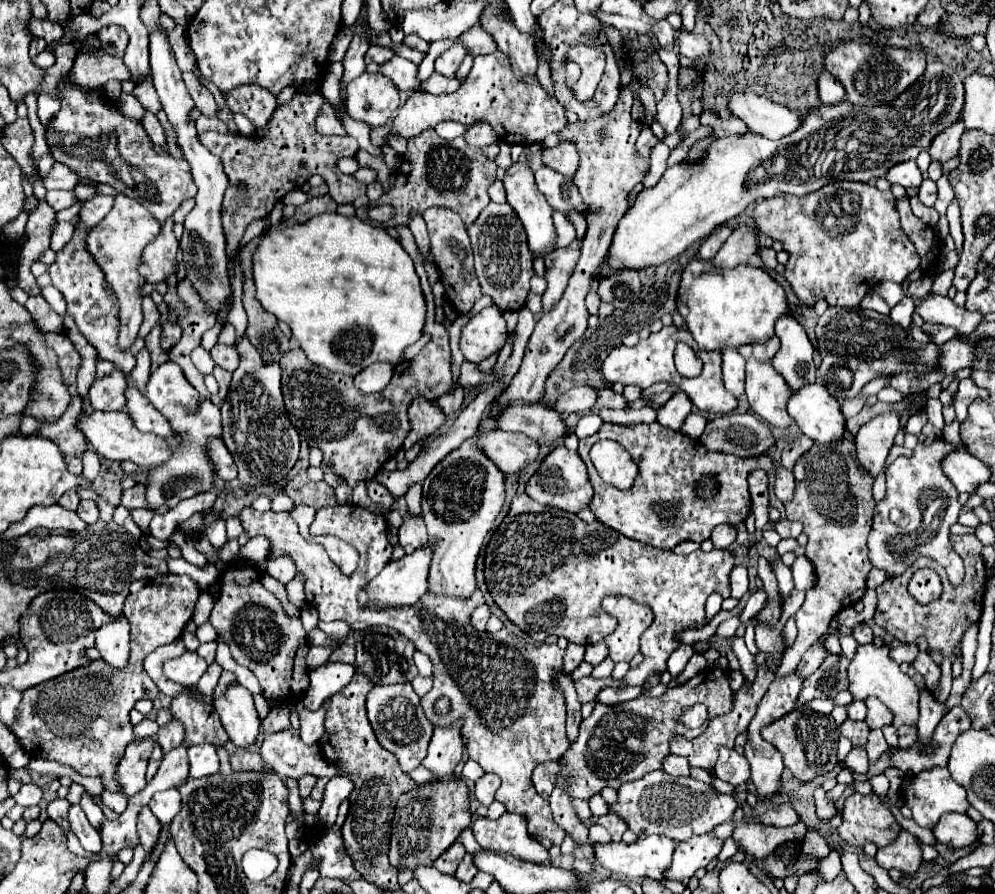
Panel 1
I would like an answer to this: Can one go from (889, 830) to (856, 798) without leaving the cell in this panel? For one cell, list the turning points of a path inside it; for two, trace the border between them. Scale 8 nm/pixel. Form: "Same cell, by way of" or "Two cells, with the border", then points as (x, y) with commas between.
Same cell, by way of (870, 831)

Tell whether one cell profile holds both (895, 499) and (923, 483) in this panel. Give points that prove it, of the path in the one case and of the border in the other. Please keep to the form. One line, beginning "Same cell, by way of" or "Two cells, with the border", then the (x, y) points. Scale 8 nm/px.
Same cell, by way of (906, 492)

